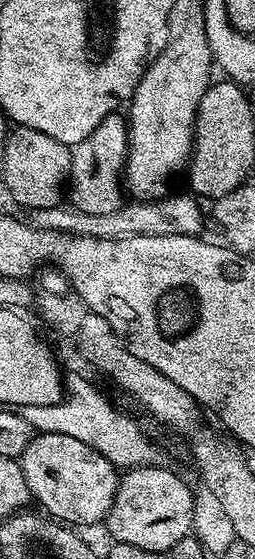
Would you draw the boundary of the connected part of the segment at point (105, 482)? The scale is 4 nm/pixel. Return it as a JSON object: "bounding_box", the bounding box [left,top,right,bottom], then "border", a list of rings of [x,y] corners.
{"bounding_box":[19,432,119,526],"border":[[[37,432],[19,459],[21,461],[21,477],[25,479],[25,485],[29,487],[30,497],[34,501],[38,500],[42,504],[40,507],[54,519],[70,526],[81,526],[77,524],[100,525],[108,516],[111,506],[115,502],[119,483],[119,468],[106,456],[99,454],[99,450],[93,445],[83,442],[79,438],[73,438],[71,434]]]}

